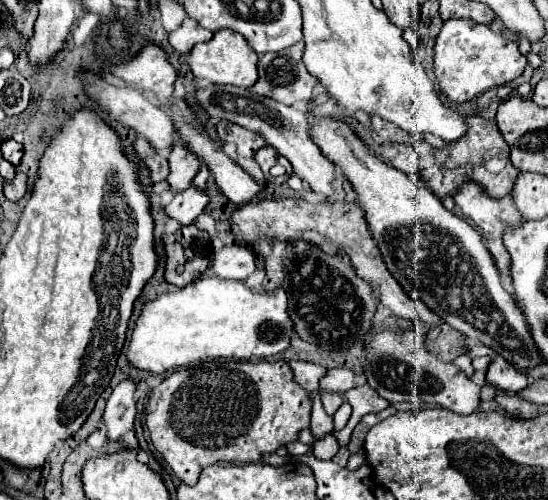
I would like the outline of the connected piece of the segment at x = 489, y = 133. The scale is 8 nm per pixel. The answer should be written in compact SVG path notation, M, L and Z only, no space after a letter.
M472 114L472 116L466 116L464 122L468 126L464 138L446 142L444 148L432 148L428 142L418 142L414 146L412 144L392 144L392 146L396 146L398 154L390 160L396 160L396 162L386 160L386 164L402 170L404 174L420 174L420 178L426 182L426 186L438 198L454 196L458 192L458 188L466 182L478 182L482 186L484 194L488 194L490 198L504 198L512 190L518 170L510 162L510 150L498 130L496 120L488 120L484 116Z

